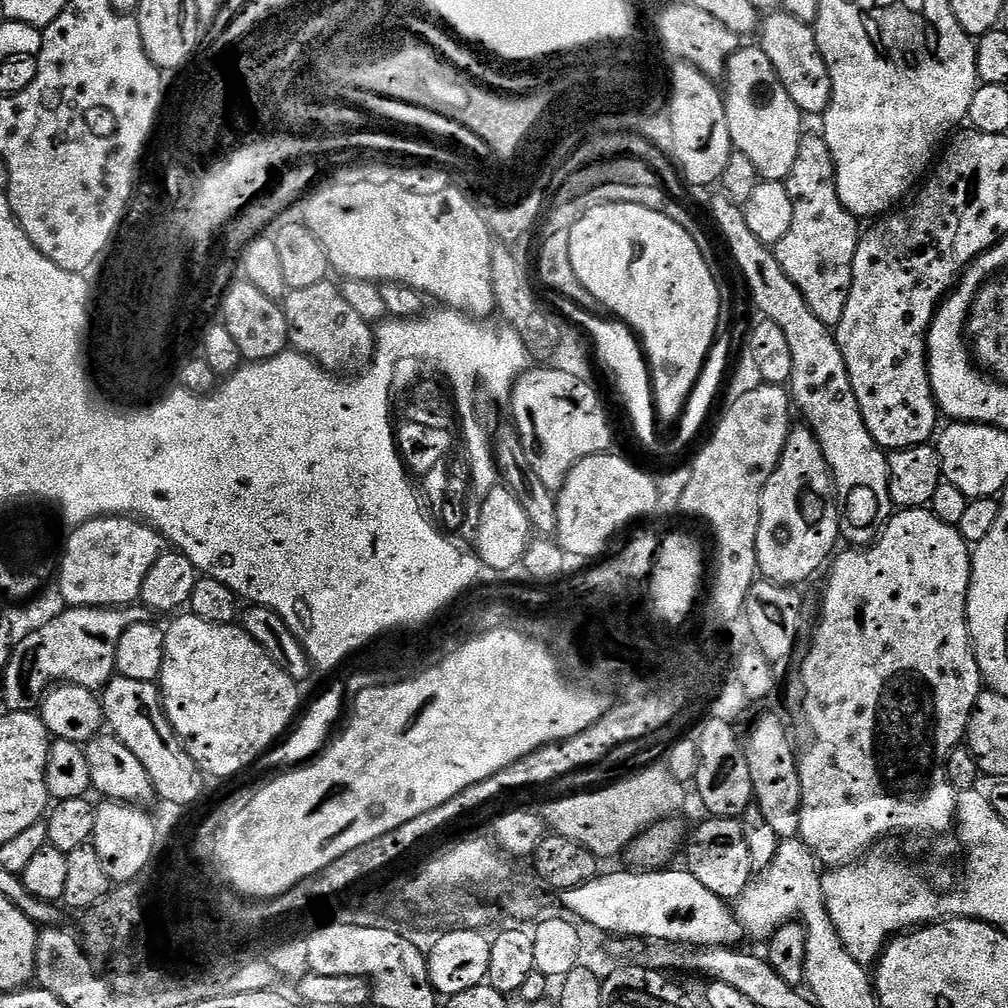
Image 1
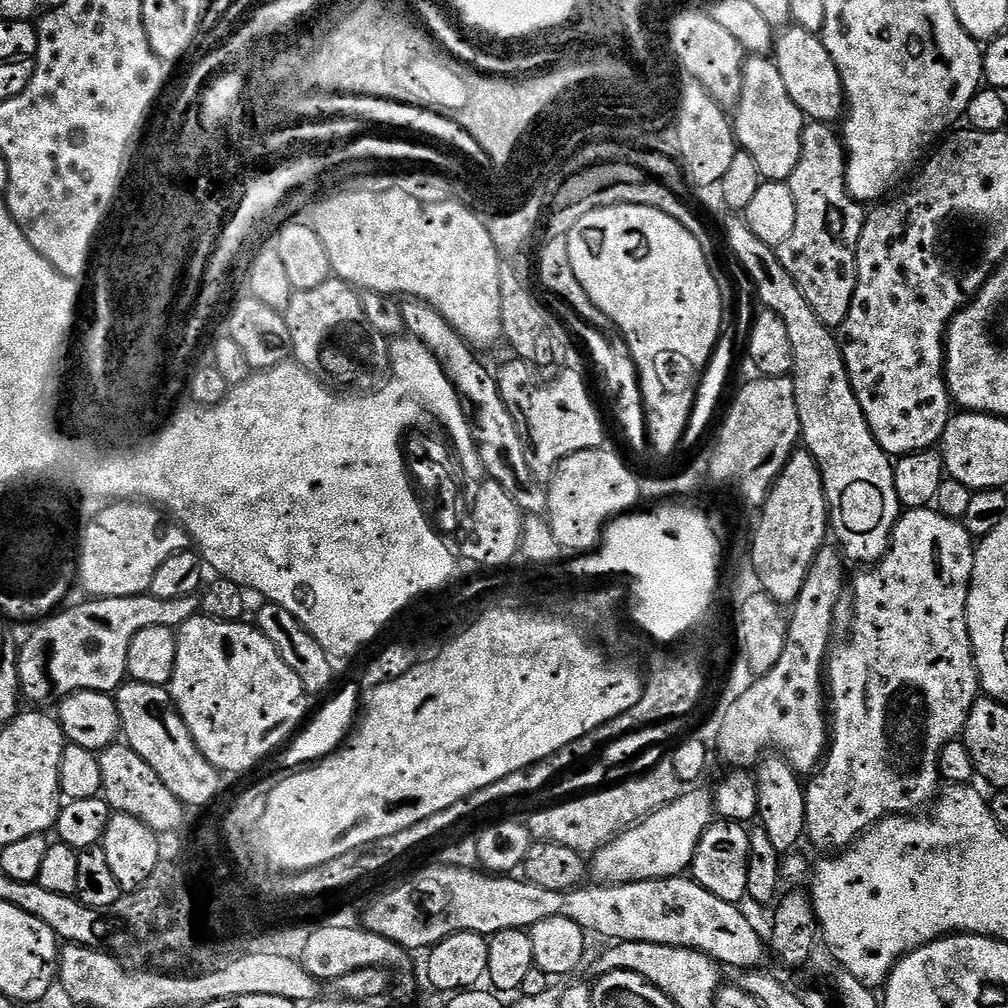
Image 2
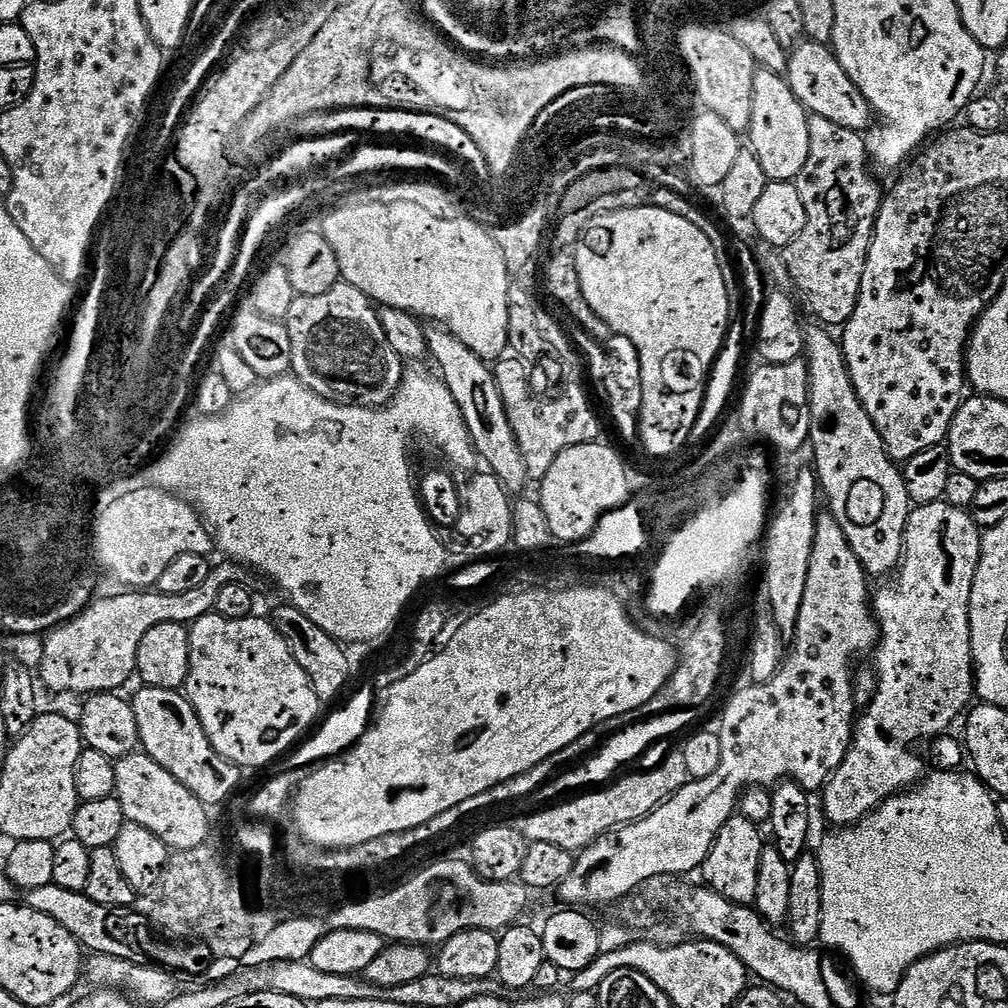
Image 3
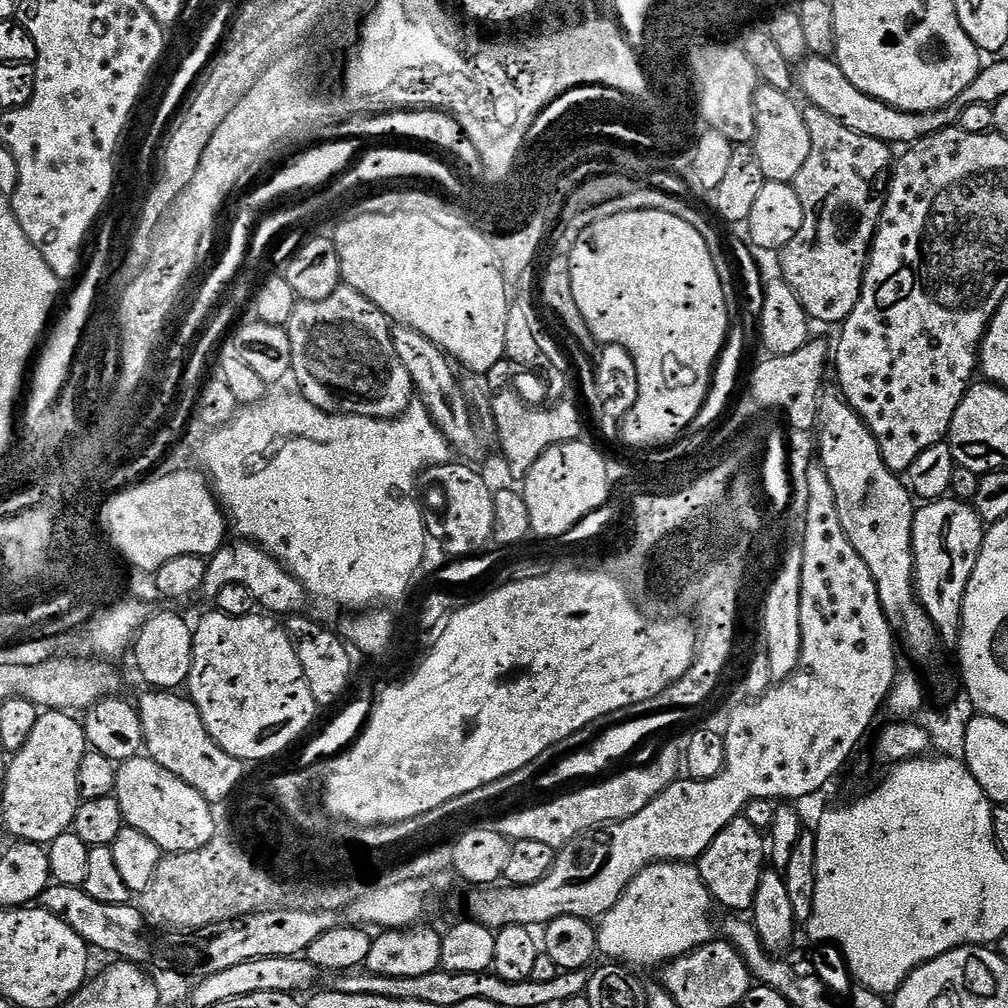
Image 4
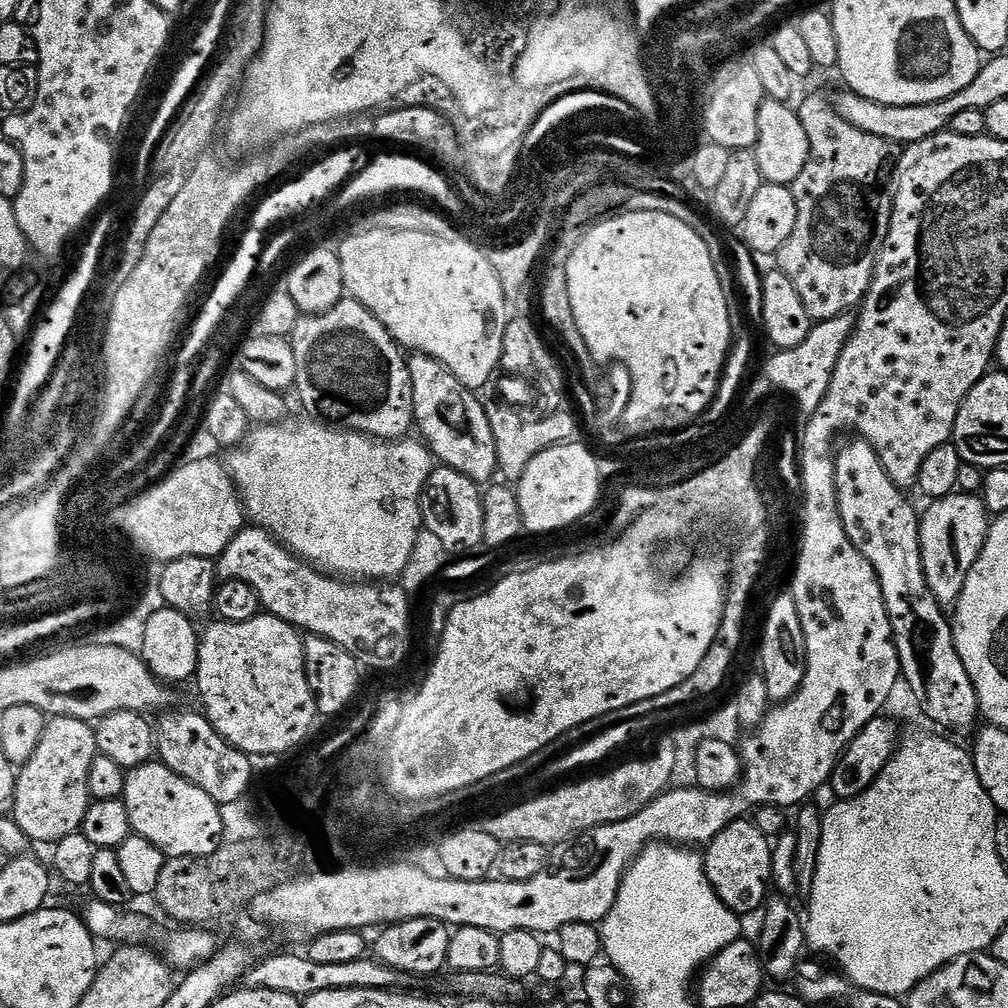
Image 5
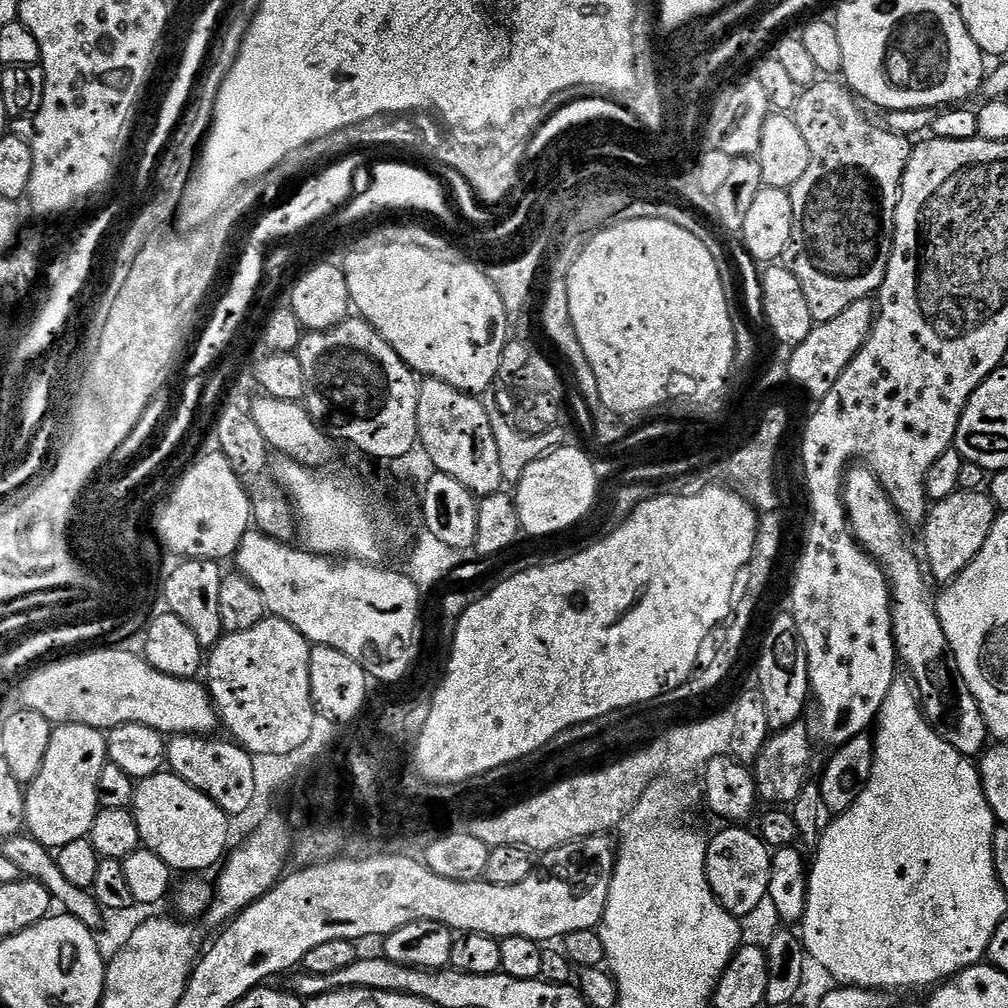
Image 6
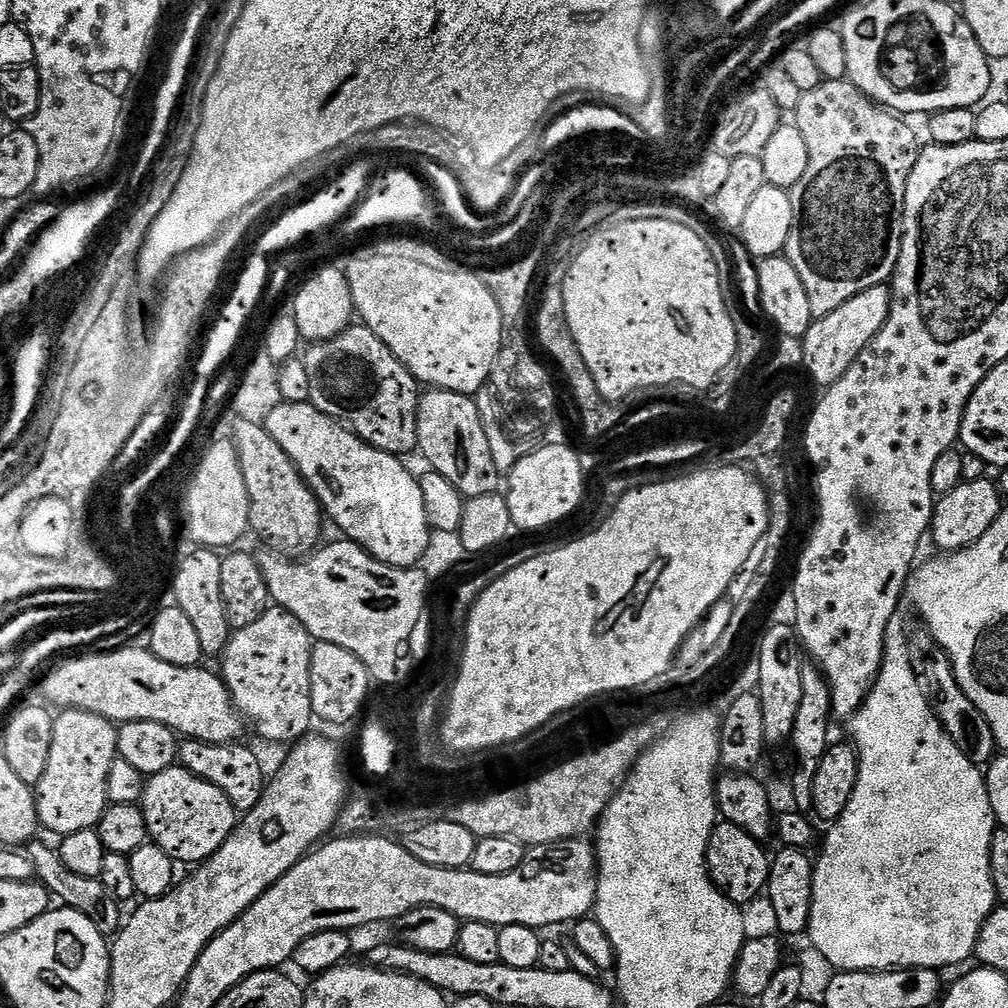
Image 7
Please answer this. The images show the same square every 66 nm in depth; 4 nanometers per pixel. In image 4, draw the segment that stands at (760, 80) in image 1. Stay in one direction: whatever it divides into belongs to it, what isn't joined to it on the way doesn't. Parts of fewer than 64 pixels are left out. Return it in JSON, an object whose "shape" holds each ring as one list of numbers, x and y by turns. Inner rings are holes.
{"shape":[[767,86,756,89,756,138,754,147,758,154,758,163,762,166,765,181,773,180,783,184,792,184,798,170,806,163,810,154,810,133,806,131,806,122,801,105,792,101,793,97,782,90]]}

